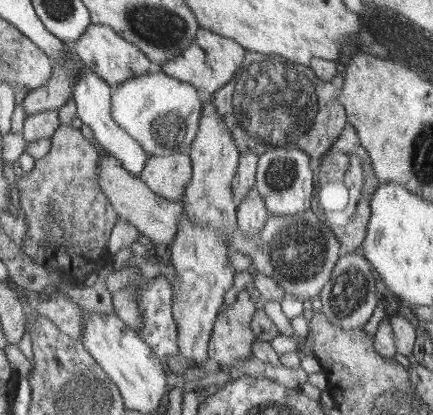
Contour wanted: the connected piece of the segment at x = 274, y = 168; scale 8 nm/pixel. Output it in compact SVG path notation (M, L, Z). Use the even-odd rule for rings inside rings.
M283 146L260 154L255 187L261 197L264 197L269 214L294 216L301 214L301 211L307 211L311 207L313 189L315 189L313 171L309 169L309 157L305 155L305 151L293 146Z

